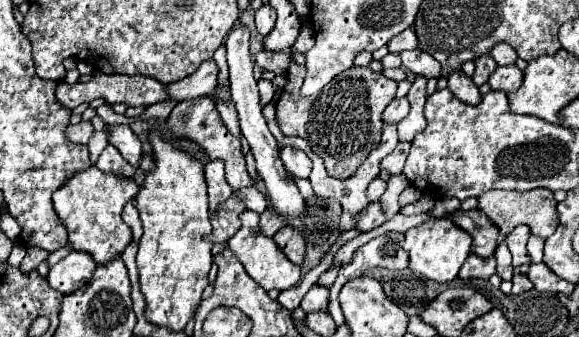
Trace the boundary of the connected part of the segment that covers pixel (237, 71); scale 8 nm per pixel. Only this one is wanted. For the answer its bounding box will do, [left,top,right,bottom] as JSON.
[225,25,305,219]

